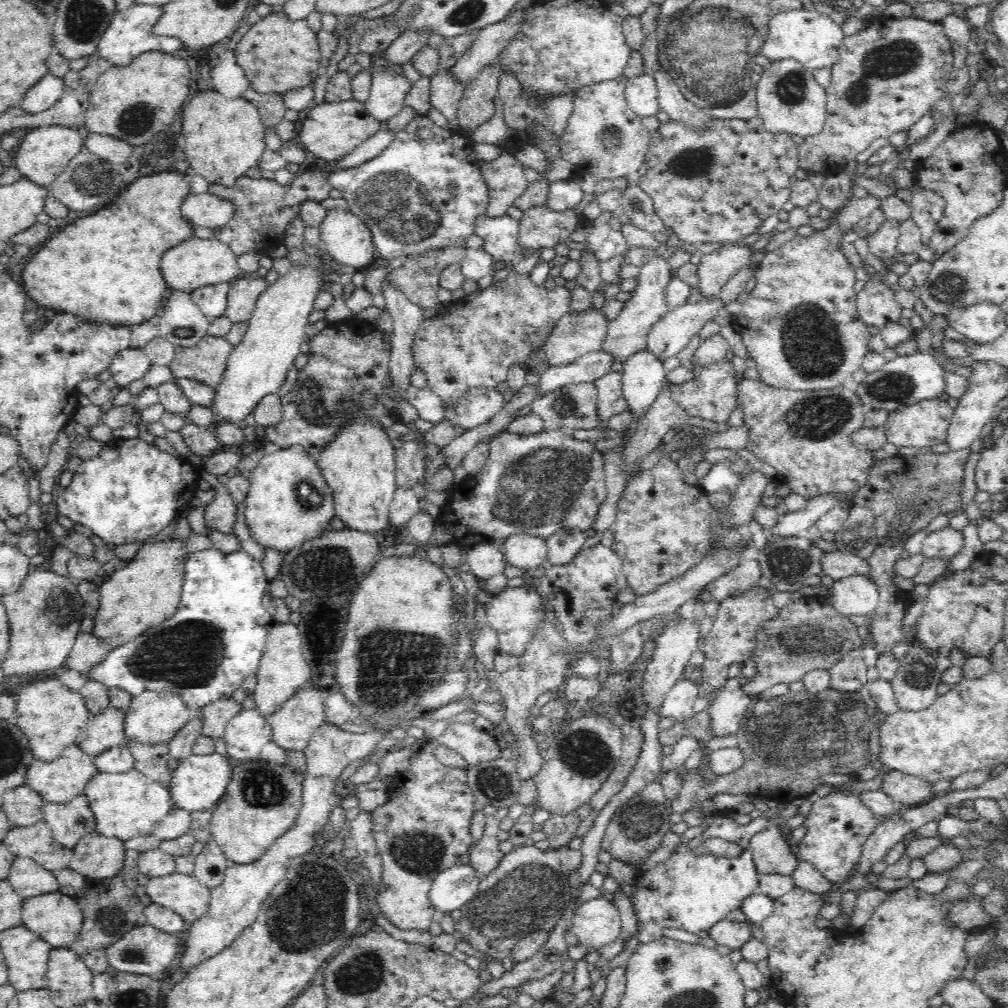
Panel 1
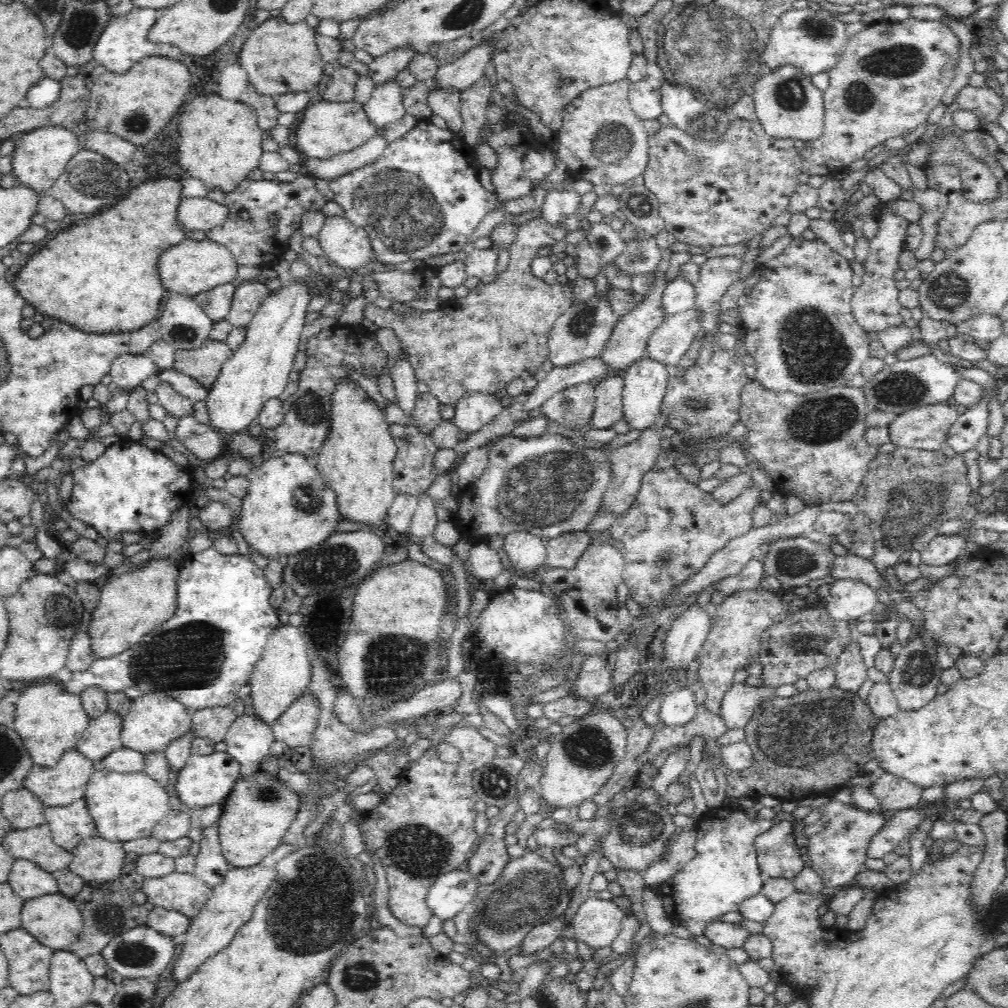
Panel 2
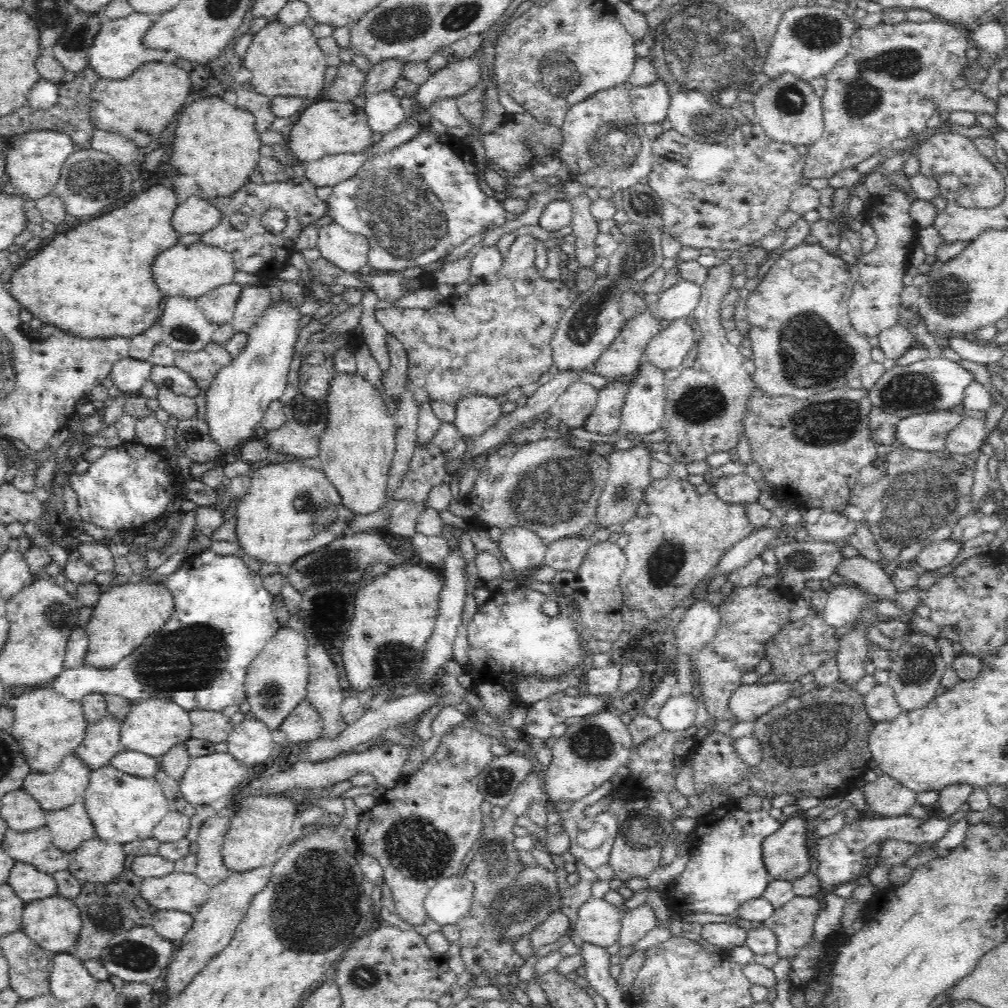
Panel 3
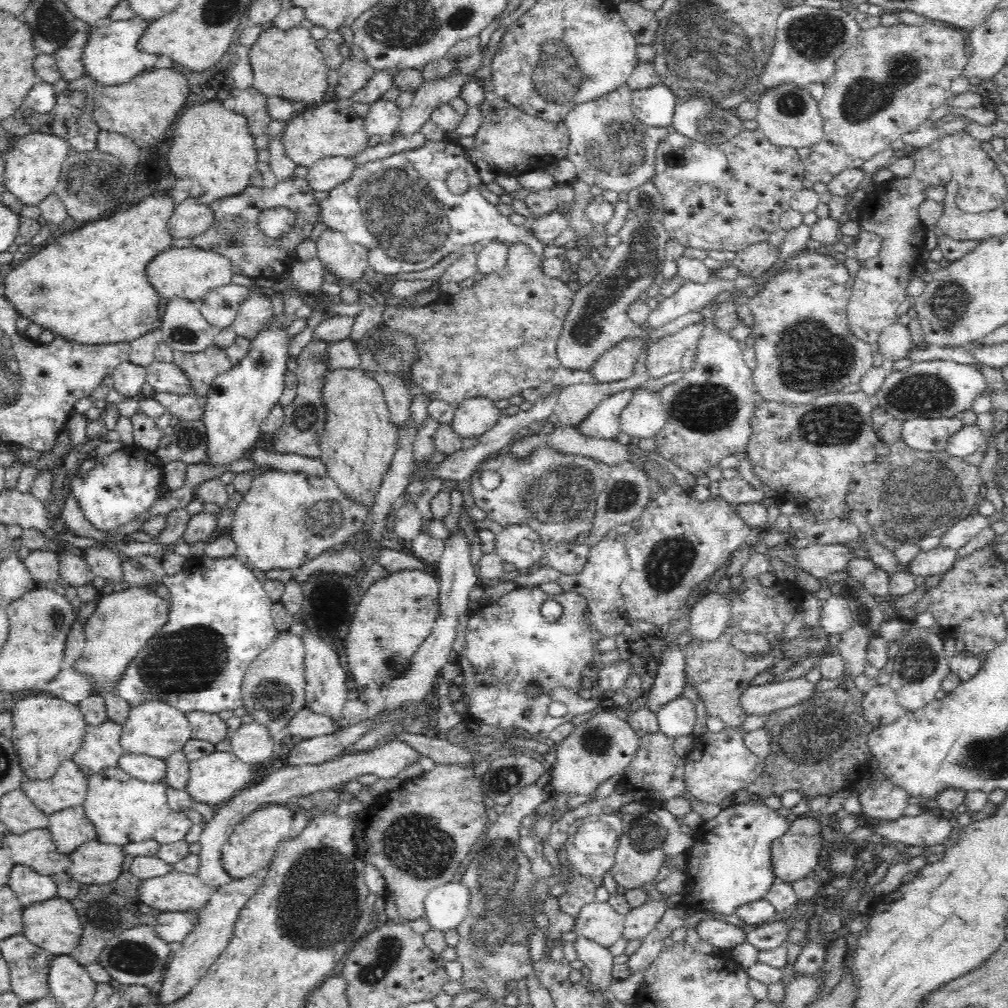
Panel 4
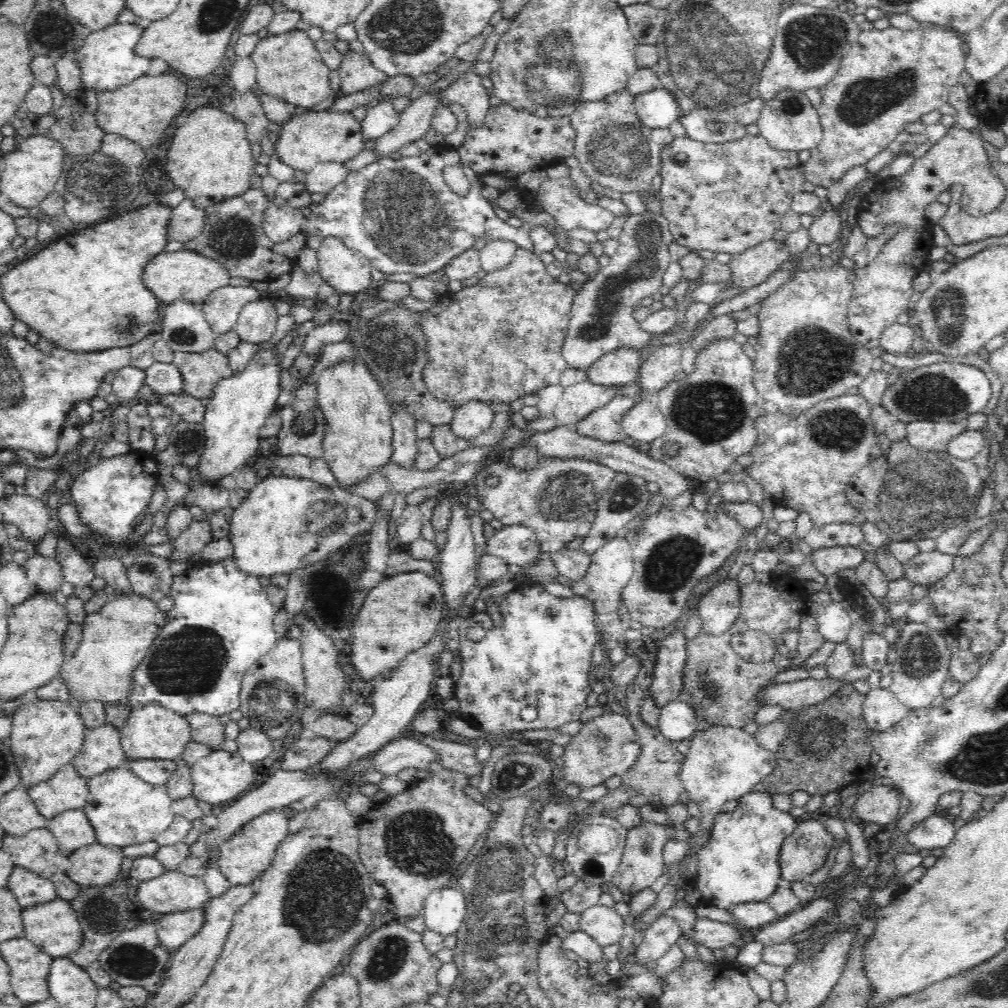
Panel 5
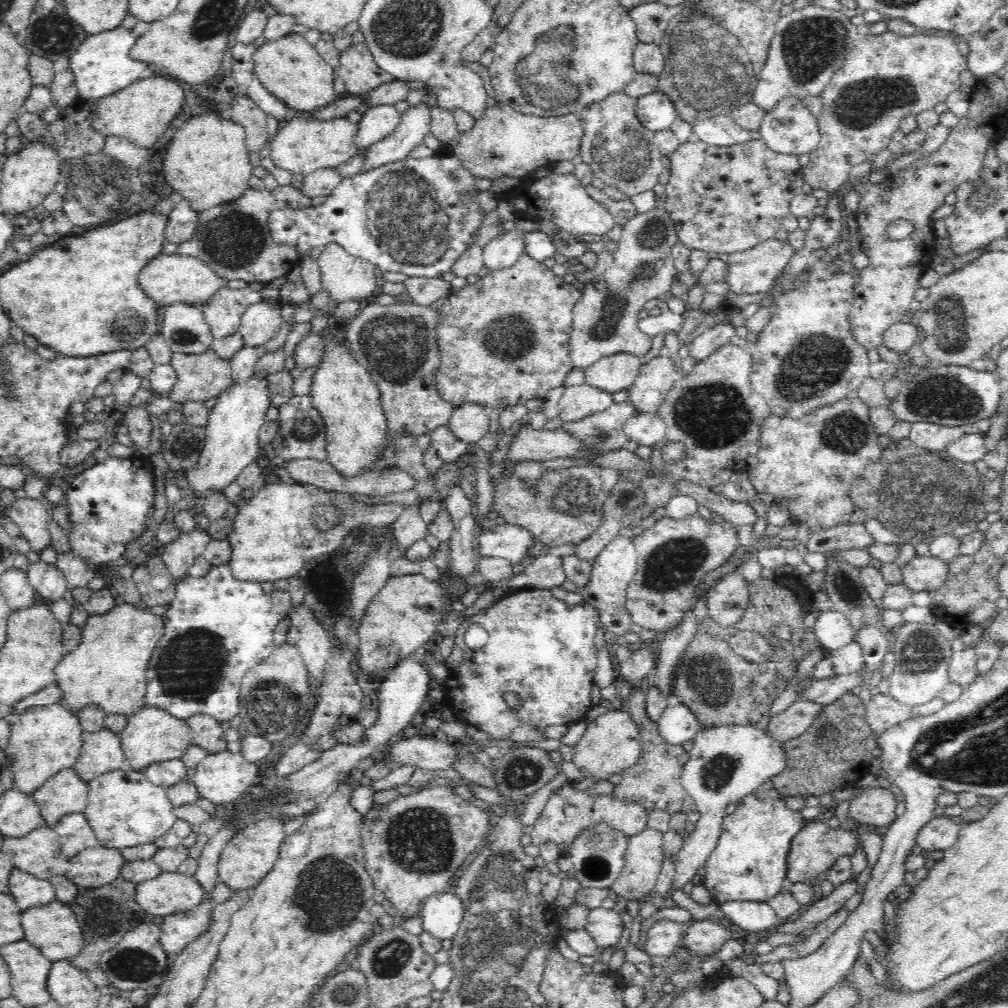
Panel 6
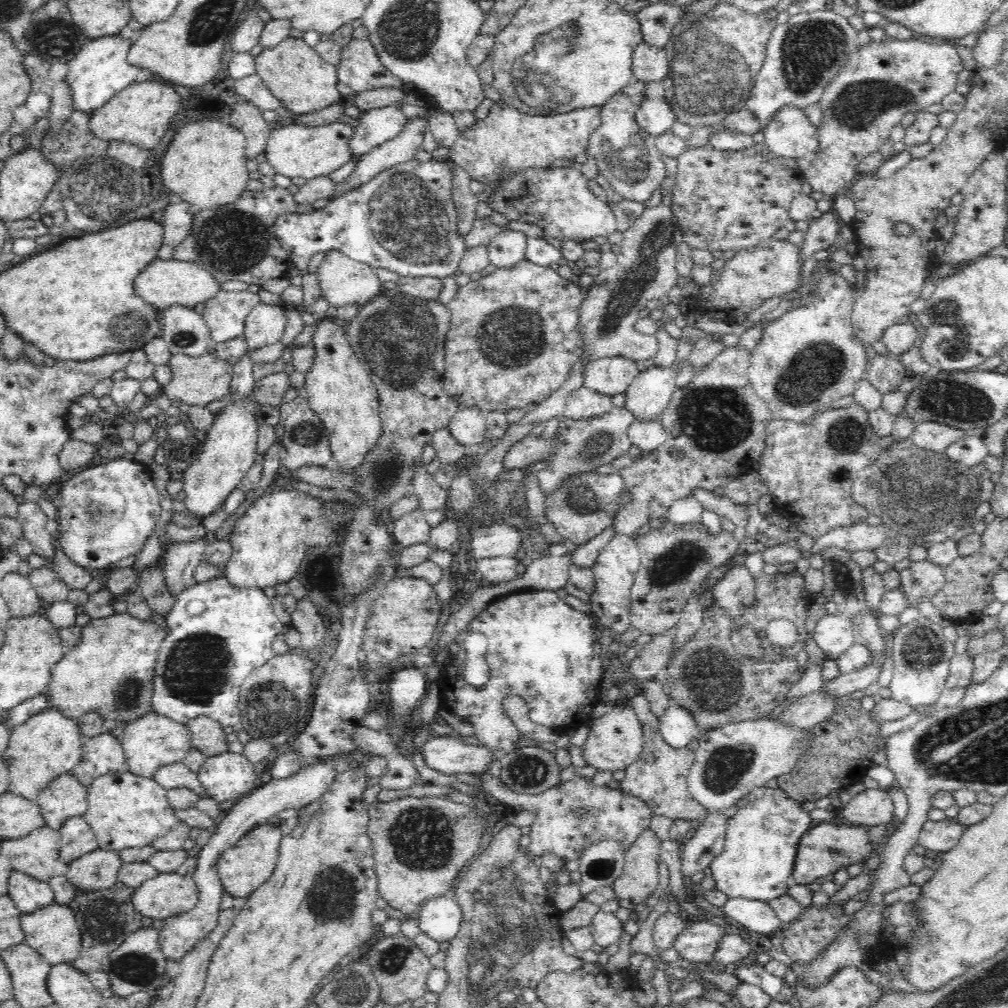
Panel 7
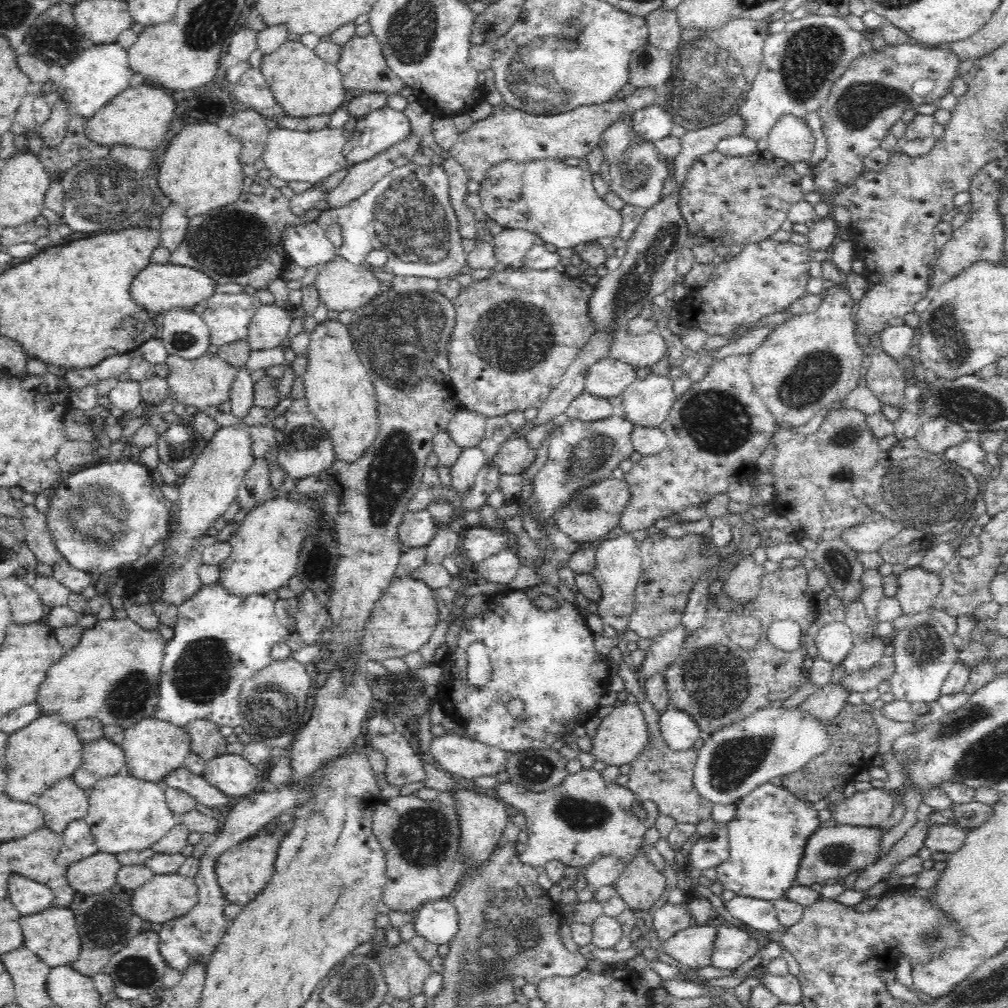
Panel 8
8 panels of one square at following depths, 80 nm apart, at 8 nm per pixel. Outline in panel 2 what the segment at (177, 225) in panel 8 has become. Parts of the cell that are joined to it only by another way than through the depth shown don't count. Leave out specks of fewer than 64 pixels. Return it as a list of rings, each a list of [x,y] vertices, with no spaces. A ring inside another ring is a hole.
[[[183,198],[177,208],[177,221],[187,235],[194,230],[210,231],[221,225],[227,217],[227,208],[204,198]]]

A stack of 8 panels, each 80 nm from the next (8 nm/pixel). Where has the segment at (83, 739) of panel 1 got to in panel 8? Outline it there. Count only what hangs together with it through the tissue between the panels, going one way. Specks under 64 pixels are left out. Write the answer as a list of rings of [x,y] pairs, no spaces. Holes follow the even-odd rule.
[[[105,736],[89,743],[82,743],[82,746],[82,764],[72,777],[85,791],[88,792],[108,776],[116,776],[126,771],[122,747]]]

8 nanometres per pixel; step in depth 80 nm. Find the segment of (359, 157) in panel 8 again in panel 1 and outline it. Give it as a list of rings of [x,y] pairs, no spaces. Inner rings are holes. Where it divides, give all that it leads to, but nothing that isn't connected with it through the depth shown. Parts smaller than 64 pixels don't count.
[[[383,53],[372,54],[371,62],[380,65],[382,70],[372,74],[372,86],[369,99],[364,103],[368,114],[378,122],[392,120],[398,112],[402,112],[406,94],[412,86],[402,74],[402,67],[390,66],[383,60]]]

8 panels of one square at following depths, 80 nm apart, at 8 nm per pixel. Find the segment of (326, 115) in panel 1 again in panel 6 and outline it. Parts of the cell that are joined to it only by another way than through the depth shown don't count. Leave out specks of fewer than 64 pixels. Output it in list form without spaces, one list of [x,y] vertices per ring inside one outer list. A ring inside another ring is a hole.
[[[294,117],[290,121],[283,121],[276,136],[269,140],[269,157],[280,170],[286,170],[290,174],[303,174],[305,177],[324,168],[336,168],[360,152],[354,142],[357,130],[358,125],[347,117],[324,122],[313,118]]]

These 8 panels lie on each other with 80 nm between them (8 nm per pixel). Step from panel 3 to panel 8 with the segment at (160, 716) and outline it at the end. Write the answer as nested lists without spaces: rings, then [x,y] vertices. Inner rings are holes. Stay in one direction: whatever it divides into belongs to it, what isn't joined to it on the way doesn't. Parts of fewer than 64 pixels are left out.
[[[155,716],[125,729],[122,742],[125,754],[126,771],[135,779],[166,786],[166,778],[183,767],[184,760],[191,753],[191,740],[185,727],[174,726]]]

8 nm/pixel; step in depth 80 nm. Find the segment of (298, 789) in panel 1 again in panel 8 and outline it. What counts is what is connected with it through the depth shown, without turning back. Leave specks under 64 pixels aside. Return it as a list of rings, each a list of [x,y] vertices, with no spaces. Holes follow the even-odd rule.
[[[261,830],[257,836],[226,849],[218,857],[214,871],[226,902],[246,906],[266,888],[274,872],[277,850],[278,840],[271,833]]]

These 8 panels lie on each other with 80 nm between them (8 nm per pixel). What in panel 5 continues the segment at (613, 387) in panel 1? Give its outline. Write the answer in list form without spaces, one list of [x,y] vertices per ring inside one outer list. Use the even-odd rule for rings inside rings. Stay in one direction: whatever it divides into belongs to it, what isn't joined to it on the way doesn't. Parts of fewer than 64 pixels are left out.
[[[616,395],[608,404],[591,412],[575,424],[576,433],[600,443],[623,443],[627,434],[621,428],[624,416],[636,406],[637,399]]]

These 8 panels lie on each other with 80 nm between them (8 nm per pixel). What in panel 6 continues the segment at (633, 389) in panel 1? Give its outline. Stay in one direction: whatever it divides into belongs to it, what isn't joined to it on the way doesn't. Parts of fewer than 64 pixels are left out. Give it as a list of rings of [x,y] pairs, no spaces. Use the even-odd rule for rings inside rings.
[[[635,412],[626,422],[624,431],[627,437],[640,446],[654,447],[667,436],[666,423],[662,417],[641,412]]]

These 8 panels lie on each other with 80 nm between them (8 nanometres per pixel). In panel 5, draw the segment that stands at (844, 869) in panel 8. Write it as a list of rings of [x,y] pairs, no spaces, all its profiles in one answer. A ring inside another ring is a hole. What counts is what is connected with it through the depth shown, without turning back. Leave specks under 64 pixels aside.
[[[799,820],[796,830],[784,840],[780,865],[782,882],[791,884],[818,872],[832,852],[832,834],[821,821]]]

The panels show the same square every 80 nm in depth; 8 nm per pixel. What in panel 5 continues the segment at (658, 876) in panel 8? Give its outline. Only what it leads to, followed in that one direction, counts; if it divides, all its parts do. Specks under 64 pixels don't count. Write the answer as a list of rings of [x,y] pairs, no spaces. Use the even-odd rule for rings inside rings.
[[[645,819],[644,824],[640,824],[638,828],[628,830],[624,854],[622,854],[622,860],[619,864],[620,868],[611,880],[620,892],[628,894],[628,896],[634,896],[634,894],[650,888],[656,878],[662,875],[665,866],[662,852],[664,852],[664,846],[666,846],[667,836],[664,825],[648,822]]]

